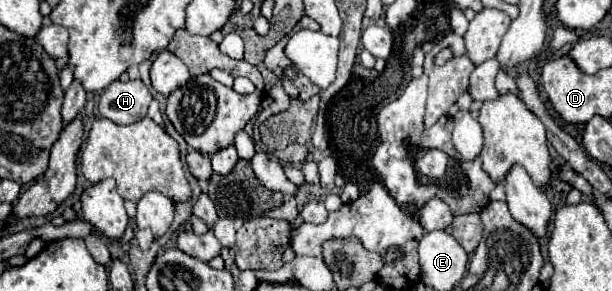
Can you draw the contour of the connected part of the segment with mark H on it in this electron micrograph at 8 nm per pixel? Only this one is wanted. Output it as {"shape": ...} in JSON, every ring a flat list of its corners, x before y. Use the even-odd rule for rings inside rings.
{"shape":[[140,79,114,81,102,93,98,111,102,117,114,121,116,125,130,125,146,115,150,101,152,95]]}

